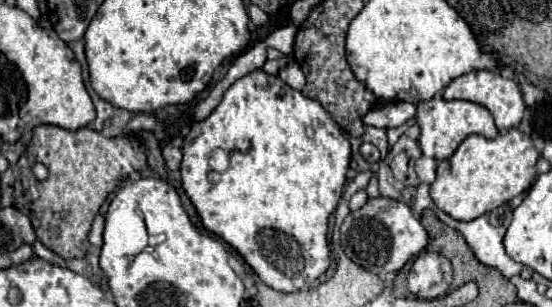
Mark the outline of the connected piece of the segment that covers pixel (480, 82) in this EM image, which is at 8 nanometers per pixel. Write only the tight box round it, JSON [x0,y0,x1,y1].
[442,70,526,132]

